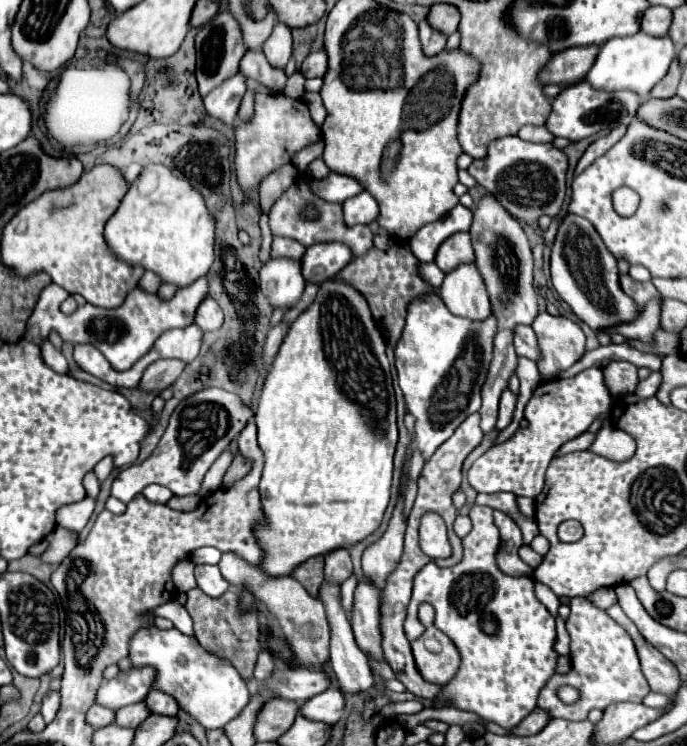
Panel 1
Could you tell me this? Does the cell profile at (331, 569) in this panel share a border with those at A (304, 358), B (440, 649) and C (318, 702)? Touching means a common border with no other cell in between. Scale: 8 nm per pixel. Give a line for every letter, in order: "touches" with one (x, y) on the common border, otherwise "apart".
A: touches (337, 549)
B: apart
C: apart

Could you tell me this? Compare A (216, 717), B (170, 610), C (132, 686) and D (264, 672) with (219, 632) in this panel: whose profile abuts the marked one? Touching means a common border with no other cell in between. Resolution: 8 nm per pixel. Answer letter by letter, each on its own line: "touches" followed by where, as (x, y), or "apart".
A: touches (221, 659)
B: touches (191, 619)
C: apart
D: touches (256, 663)

